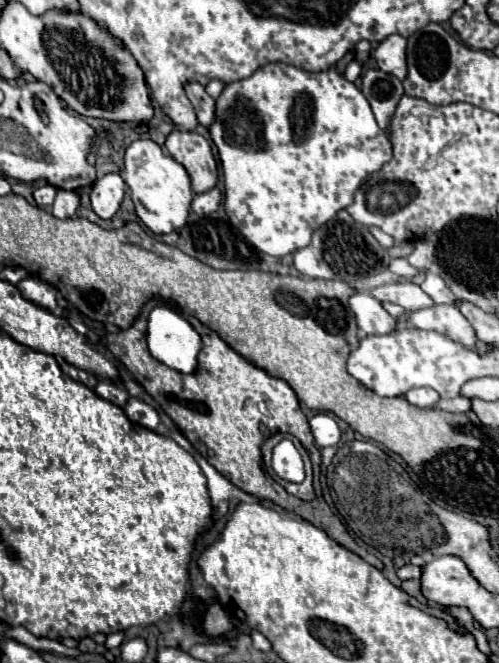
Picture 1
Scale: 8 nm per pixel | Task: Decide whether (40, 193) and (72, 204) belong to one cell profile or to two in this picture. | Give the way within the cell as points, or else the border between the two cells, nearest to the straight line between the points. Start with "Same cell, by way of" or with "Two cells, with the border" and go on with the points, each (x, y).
Two cells, with the border (49, 210), (50, 207), (54, 204), (56, 193), (59, 190)

